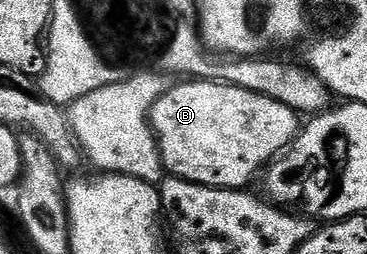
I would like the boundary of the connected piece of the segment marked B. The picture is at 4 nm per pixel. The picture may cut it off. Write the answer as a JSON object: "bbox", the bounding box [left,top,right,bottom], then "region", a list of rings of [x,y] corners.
{"bbox":[150,79,300,190],"region":[[[186,79],[178,86],[167,88],[166,94],[162,96],[152,107],[150,112],[150,126],[154,128],[154,138],[158,140],[158,150],[162,156],[162,164],[167,174],[182,177],[186,181],[195,181],[197,185],[210,185],[214,189],[240,189],[245,190],[246,185],[254,176],[261,174],[281,154],[289,149],[294,138],[300,132],[300,117],[294,110],[290,109],[284,103],[276,103],[276,99],[268,99],[259,93],[244,91],[235,85],[223,85],[216,81],[199,81],[197,79]]]}

